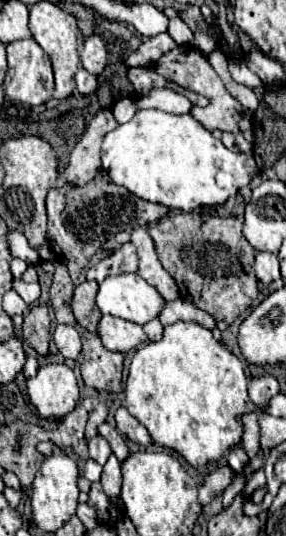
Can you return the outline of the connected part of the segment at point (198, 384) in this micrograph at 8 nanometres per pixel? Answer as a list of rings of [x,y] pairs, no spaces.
[[[189,321],[167,325],[161,341],[135,351],[125,385],[125,407],[147,427],[155,443],[175,449],[193,467],[217,461],[227,449],[239,445],[241,417],[259,409],[247,397],[241,361],[209,329]]]

